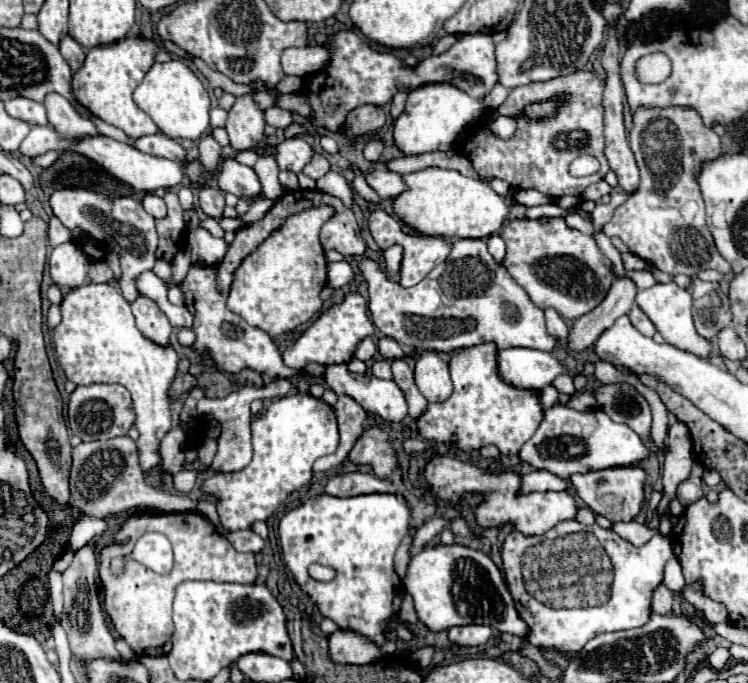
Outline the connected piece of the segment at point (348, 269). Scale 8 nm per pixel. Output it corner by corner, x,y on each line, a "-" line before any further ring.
343,259
343,261
329,263
329,267
327,267
327,285
329,287
337,289
337,287
351,283
353,279
355,279
355,267
351,265
351,261

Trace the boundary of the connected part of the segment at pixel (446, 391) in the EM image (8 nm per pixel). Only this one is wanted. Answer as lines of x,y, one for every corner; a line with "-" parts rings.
425,351
417,357
415,381
427,401
445,401
453,391
447,361
435,351

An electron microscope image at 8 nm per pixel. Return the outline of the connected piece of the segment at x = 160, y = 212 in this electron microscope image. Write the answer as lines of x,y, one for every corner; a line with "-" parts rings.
153,193
145,195
145,199
143,199
143,207
145,207
145,211
147,211
149,215
153,215
155,219
165,217
165,213
167,213
167,207
165,207
163,199
159,199
159,197
153,195

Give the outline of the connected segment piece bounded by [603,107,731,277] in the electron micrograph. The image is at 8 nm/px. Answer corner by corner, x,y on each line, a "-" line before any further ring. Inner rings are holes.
669,107
669,109
637,109
633,115
633,131
629,133
629,143
635,153
641,185
629,199
615,209
613,219
603,227
603,233
609,237
619,237
635,255
655,265
659,271
669,275
689,275
695,277
699,271
717,269
721,273
729,273
731,265
719,255
709,227
705,223
705,203
697,185
697,173
701,173
701,165
705,161
721,157
721,141
713,129
701,123
701,117
693,109

